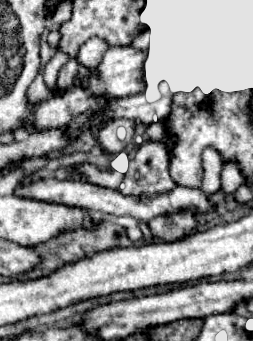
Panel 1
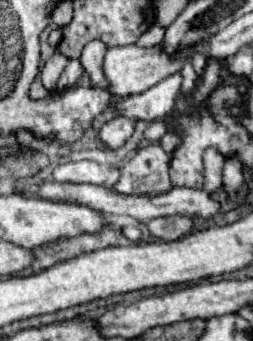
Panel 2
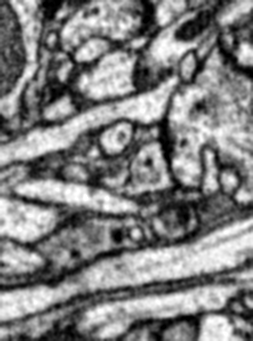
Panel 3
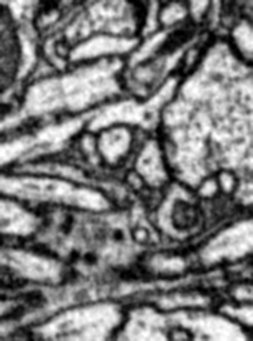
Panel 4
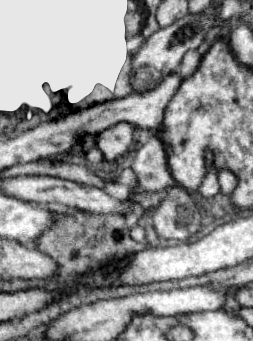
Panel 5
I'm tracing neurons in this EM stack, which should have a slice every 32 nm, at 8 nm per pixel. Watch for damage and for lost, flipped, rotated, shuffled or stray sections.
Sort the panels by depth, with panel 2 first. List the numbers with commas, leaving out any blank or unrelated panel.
2, 1, 3, 5, 4

